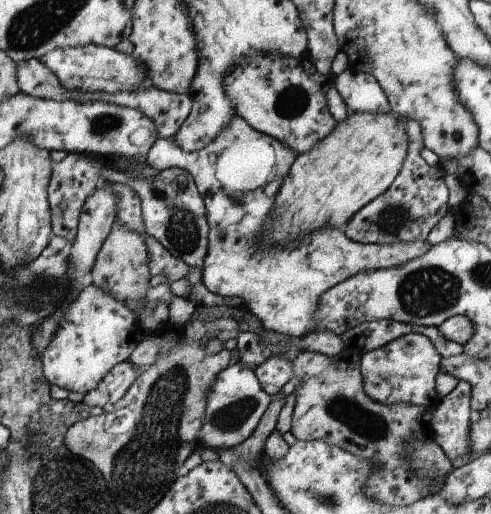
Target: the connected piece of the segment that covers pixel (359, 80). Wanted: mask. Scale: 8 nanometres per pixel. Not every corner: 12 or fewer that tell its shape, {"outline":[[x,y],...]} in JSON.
{"outline":[[349,69],[333,85],[357,114],[391,112],[369,73]]}

